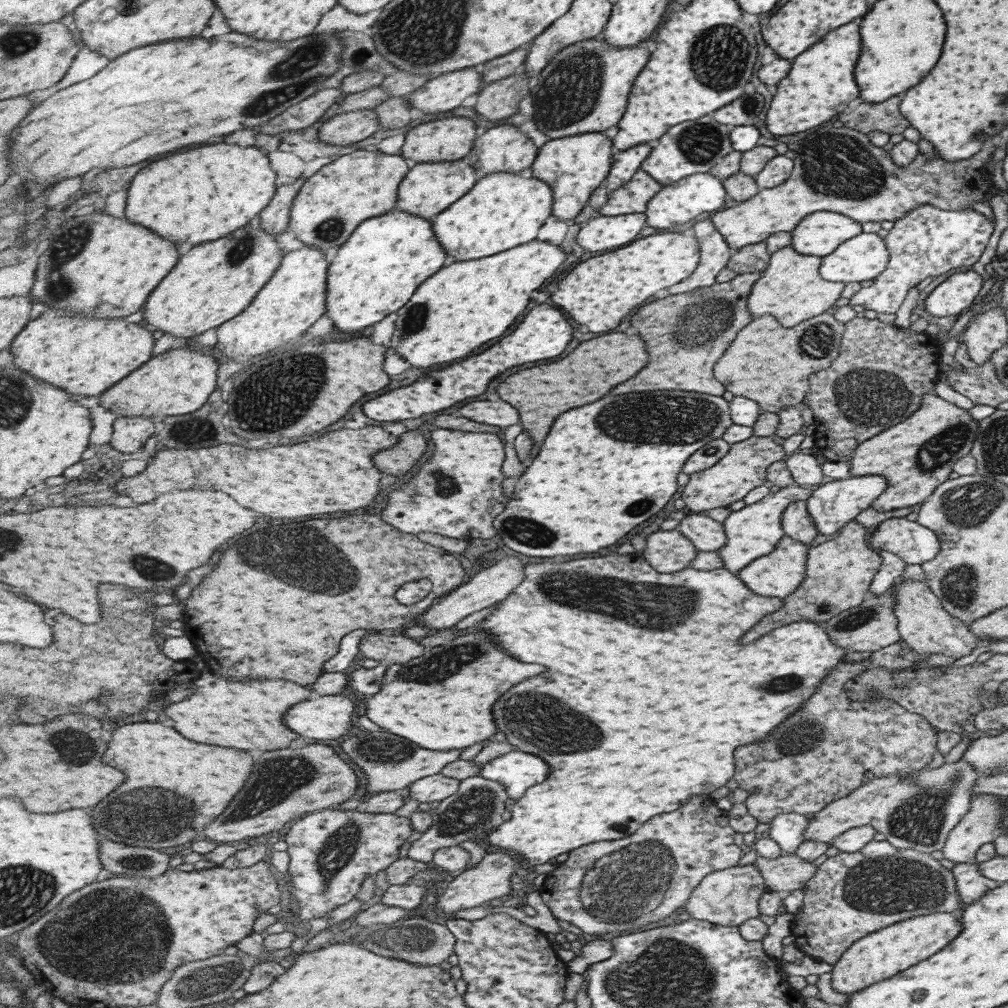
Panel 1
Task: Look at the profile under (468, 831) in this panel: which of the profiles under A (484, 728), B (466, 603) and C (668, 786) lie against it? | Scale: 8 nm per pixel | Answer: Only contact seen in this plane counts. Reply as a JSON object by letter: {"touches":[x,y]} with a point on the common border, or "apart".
{"A":"apart","B":"apart","C":{"touches":[495,830]}}

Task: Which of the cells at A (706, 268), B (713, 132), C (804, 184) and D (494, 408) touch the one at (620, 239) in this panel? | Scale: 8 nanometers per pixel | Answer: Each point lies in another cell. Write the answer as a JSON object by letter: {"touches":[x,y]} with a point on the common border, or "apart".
{"A":"apart","B":"apart","C":"apart","D":"apart"}

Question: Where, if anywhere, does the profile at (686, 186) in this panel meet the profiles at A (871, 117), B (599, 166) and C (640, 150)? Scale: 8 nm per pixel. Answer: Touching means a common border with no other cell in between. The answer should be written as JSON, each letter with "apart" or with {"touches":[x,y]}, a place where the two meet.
{"A":"apart","B":"apart","C":"apart"}

